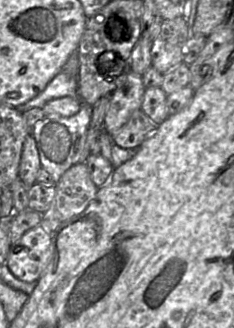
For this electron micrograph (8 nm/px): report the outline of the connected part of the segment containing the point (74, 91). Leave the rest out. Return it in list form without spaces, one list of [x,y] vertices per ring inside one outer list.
[[[62,71],[48,83],[39,95],[17,109],[23,113],[31,108],[43,108],[48,101],[65,96],[79,98],[78,77]]]

